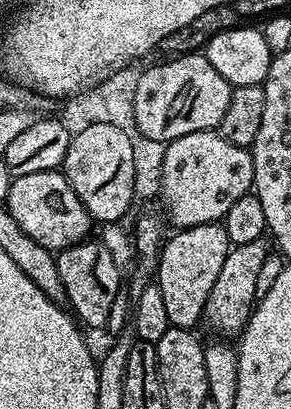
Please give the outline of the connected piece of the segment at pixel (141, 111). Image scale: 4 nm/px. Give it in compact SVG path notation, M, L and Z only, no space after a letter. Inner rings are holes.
M204 53L185 54L182 58L173 58L170 62L161 62L158 66L145 68L135 89L134 112L135 124L139 132L151 140L168 144L179 136L187 136L200 130L217 130L223 120L223 112L227 112L227 104L231 104L233 87L205 59Z

